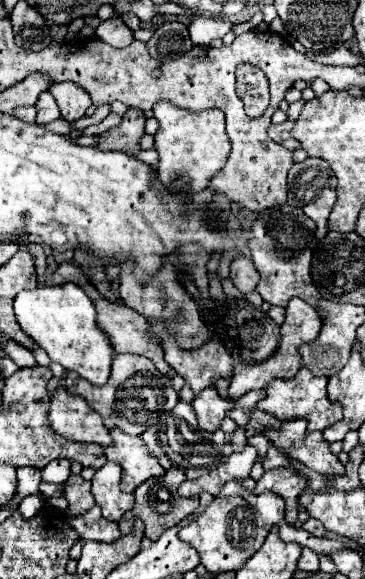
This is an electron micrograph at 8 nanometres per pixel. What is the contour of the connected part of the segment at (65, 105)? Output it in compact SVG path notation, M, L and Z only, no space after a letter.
M62 82L62 84L52 84L48 88L48 92L54 96L62 118L68 122L74 122L78 118L84 116L84 112L88 110L88 106L92 106L92 100L88 96L88 92L80 86L76 86L74 82Z

